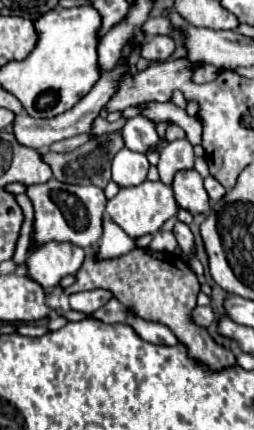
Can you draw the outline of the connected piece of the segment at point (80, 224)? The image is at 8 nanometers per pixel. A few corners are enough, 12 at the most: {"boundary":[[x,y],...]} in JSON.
{"boundary":[[51,178],[25,192],[33,246],[91,248],[103,232],[101,188]]}

